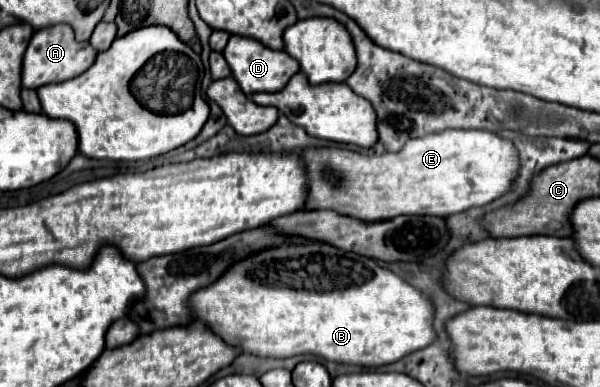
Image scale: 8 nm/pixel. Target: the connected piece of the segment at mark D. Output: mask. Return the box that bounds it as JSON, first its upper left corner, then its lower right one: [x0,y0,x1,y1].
[223,35,299,95]

